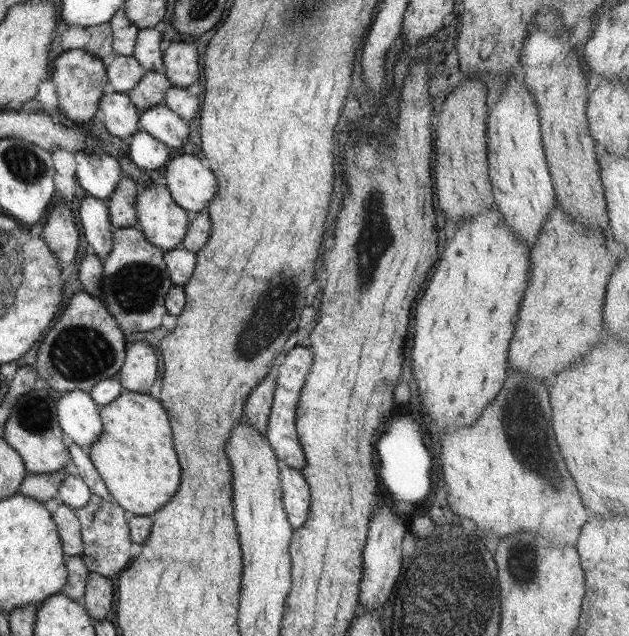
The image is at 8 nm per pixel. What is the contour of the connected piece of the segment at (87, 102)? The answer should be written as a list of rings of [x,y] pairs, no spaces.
[[[81,49],[63,51],[53,61],[53,71],[50,72],[50,79],[55,83],[58,107],[63,113],[76,124],[87,124],[91,122],[99,109],[104,85],[107,83],[107,70],[99,57]]]

